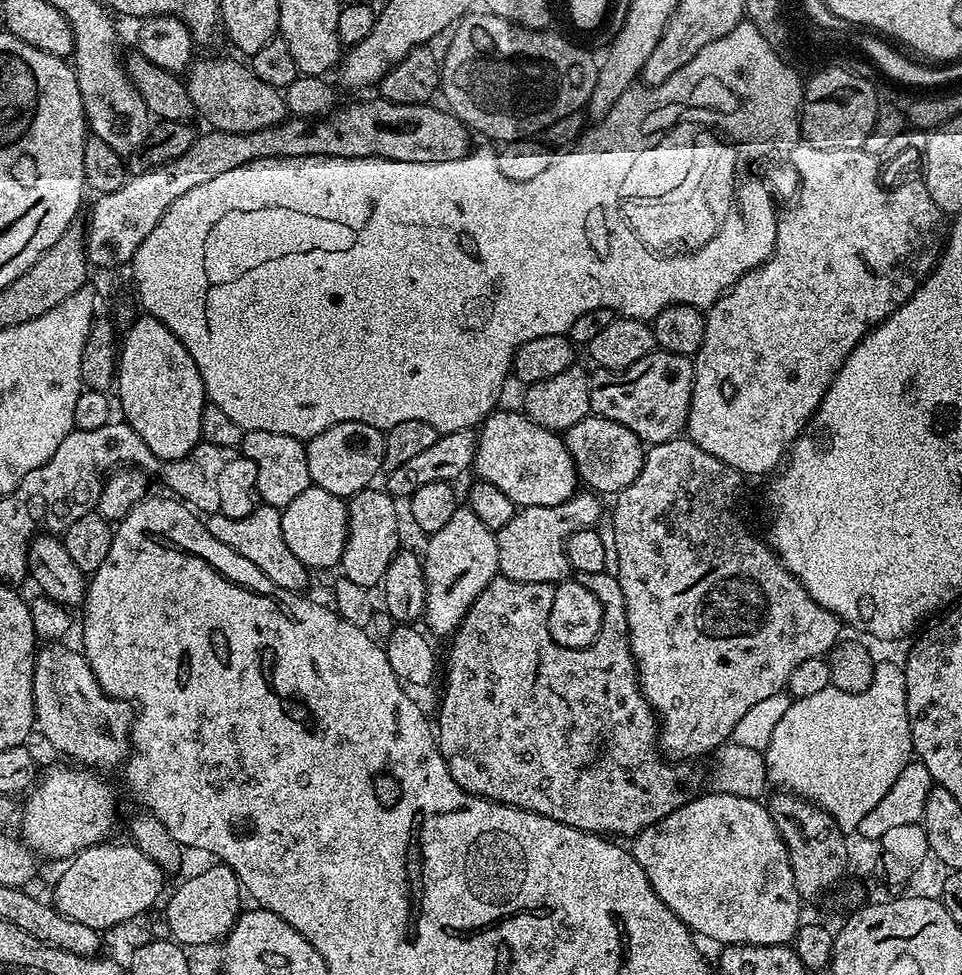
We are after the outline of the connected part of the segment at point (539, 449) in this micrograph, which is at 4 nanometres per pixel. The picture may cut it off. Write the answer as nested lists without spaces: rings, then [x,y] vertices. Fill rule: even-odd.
[[[520,410],[491,412],[479,425],[474,472],[479,479],[498,486],[520,508],[558,506],[578,491],[576,466],[565,437],[546,426],[538,426],[538,422]]]

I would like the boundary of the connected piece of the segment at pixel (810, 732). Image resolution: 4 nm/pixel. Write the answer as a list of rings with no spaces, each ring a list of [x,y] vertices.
[[[877,661],[870,686],[857,695],[828,685],[815,694],[793,699],[762,753],[768,781],[773,787],[792,790],[800,795],[797,797],[826,809],[845,832],[855,831],[897,781],[913,755],[903,667],[898,662]]]

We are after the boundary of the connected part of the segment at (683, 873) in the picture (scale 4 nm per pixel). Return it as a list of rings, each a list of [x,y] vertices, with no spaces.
[[[717,790],[706,792],[693,796],[691,800],[678,806],[678,810],[674,810],[674,814],[666,814],[666,818],[662,818],[657,824],[651,824],[646,830],[631,837],[632,856],[638,862],[638,866],[642,866],[642,870],[646,874],[650,886],[654,886],[654,892],[658,894],[658,898],[662,898],[662,902],[666,902],[666,906],[670,906],[670,910],[674,910],[674,914],[678,914],[682,923],[691,928],[697,937],[705,936],[708,940],[717,940],[717,945],[720,946],[730,944],[791,945],[795,941],[796,932],[802,923],[802,917],[800,917],[802,901],[794,886],[794,870],[790,866],[790,854],[782,842],[782,834],[778,834],[778,826],[774,822],[771,811],[765,805],[763,808],[763,803],[759,799],[751,800]]]

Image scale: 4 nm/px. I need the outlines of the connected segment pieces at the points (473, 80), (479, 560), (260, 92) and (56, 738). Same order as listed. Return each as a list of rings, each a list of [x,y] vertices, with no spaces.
[[[476,10],[463,17],[447,37],[448,49],[444,56],[442,52],[440,92],[448,111],[473,133],[481,132],[499,142],[535,137],[558,122],[558,118],[580,112],[587,105],[590,94],[594,94],[597,57],[552,31],[511,24],[506,18],[498,18],[487,10]]]
[[[467,506],[456,507],[450,522],[446,522],[442,530],[431,533],[427,540],[428,545],[422,548],[426,578],[426,606],[422,620],[428,623],[427,631],[433,637],[448,638],[460,625],[478,594],[482,594],[482,590],[486,590],[498,575],[498,542],[496,533],[491,532],[486,522],[482,522],[482,518]]]
[[[197,59],[187,69],[188,93],[194,102],[197,113],[201,117],[204,115],[205,122],[215,131],[246,134],[247,132],[281,124],[289,115],[288,105],[284,102],[281,89],[266,86],[266,82],[262,82],[262,78],[255,76],[247,63],[239,64],[236,60],[199,60]]]
[[[48,642],[36,653],[34,666],[35,727],[52,748],[64,756],[73,756],[92,768],[119,769],[128,759],[133,705],[127,700],[107,696],[83,651],[67,648],[64,642]]]

